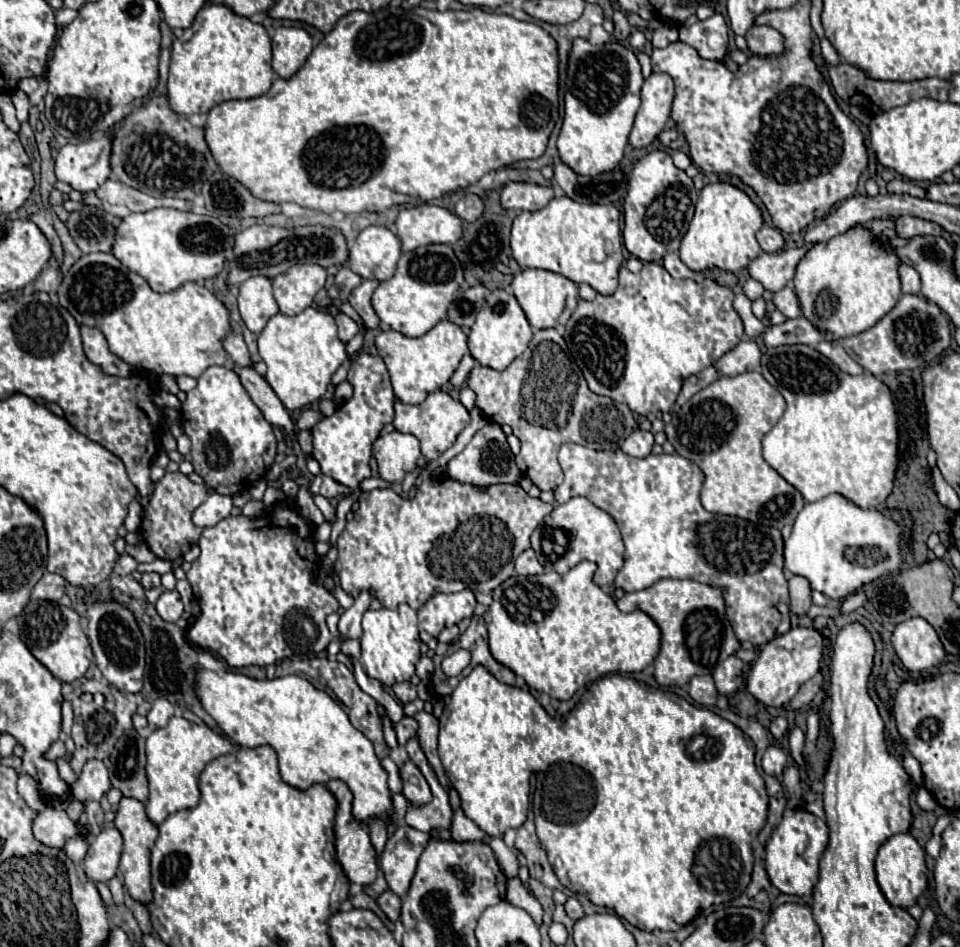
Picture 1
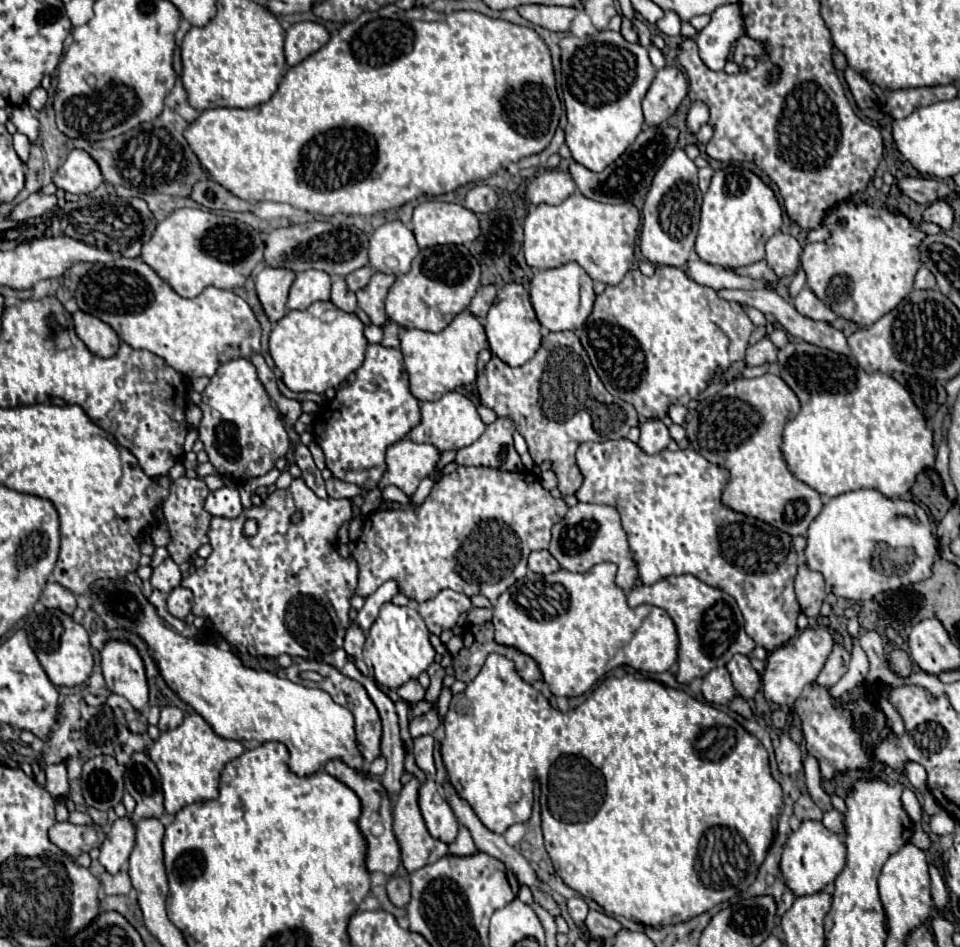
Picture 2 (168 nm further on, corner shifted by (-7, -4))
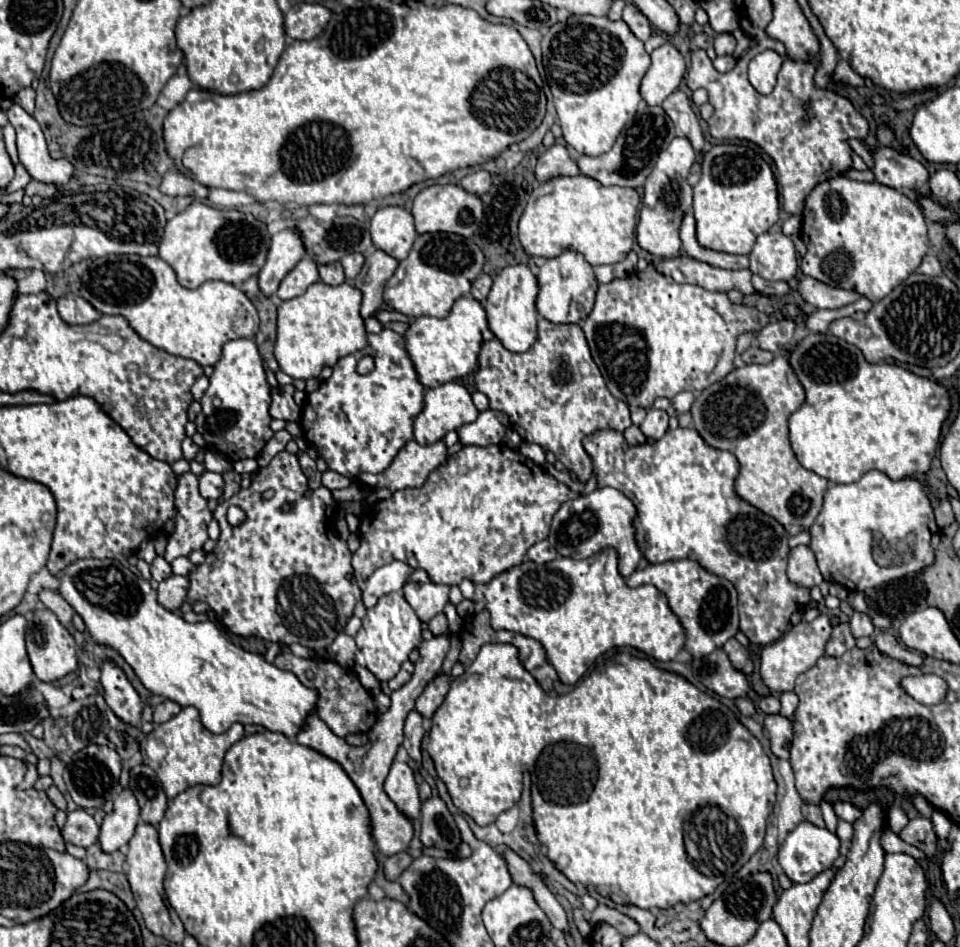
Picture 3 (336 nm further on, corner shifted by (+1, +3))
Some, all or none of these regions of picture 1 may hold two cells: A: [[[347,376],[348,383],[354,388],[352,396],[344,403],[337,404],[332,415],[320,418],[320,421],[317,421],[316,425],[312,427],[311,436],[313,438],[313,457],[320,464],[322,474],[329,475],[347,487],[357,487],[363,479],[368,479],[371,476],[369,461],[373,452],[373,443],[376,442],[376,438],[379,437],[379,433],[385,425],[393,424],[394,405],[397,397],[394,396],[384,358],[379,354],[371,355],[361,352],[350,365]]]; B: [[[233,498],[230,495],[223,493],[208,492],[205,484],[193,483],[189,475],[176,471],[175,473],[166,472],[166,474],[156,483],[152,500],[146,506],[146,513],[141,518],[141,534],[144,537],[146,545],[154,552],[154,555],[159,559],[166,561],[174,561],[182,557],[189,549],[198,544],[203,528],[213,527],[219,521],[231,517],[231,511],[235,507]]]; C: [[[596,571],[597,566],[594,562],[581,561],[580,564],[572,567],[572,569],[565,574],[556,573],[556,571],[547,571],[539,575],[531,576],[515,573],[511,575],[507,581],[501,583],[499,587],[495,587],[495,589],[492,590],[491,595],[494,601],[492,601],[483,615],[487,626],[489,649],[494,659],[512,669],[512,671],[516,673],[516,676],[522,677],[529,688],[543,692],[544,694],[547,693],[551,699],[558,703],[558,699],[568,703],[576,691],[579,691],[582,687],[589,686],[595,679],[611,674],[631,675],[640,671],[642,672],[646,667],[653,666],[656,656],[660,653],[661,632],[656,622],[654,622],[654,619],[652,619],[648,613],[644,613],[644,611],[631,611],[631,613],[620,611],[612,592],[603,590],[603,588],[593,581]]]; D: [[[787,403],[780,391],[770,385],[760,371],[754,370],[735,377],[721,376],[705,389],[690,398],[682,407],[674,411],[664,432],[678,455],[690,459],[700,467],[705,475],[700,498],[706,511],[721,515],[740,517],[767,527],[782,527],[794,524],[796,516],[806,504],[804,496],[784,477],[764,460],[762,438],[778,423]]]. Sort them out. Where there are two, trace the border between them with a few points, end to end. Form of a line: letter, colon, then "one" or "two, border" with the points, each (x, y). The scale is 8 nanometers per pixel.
A: one
B: two, border (209, 493), (191, 513), (191, 519), (202, 528)
C: one
D: one

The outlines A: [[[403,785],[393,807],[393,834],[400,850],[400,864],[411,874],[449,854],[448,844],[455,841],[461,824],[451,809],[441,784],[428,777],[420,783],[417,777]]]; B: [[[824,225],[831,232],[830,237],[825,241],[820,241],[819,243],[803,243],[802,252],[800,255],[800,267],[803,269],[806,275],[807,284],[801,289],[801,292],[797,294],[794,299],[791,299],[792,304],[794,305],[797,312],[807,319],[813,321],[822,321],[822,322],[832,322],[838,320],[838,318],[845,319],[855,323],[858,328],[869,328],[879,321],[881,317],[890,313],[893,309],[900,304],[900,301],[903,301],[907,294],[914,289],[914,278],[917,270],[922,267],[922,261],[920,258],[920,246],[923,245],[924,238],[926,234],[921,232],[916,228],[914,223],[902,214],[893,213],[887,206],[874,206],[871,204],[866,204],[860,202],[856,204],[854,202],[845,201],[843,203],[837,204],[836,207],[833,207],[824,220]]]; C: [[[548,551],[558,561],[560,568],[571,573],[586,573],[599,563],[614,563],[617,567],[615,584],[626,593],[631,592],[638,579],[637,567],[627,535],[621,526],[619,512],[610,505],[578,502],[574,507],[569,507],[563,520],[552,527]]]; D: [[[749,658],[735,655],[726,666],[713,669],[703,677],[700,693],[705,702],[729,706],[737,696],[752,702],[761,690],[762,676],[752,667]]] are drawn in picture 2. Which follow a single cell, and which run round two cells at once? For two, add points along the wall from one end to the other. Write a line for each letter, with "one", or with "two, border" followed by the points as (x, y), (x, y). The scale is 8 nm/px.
A: two, border (420, 783), (417, 789), (417, 803), (424, 824), (433, 836), (448, 843)
B: two, border (806, 285), (822, 302), (838, 317)
C: one
D: two, border (726, 666), (725, 668), (732, 686), (738, 695)

